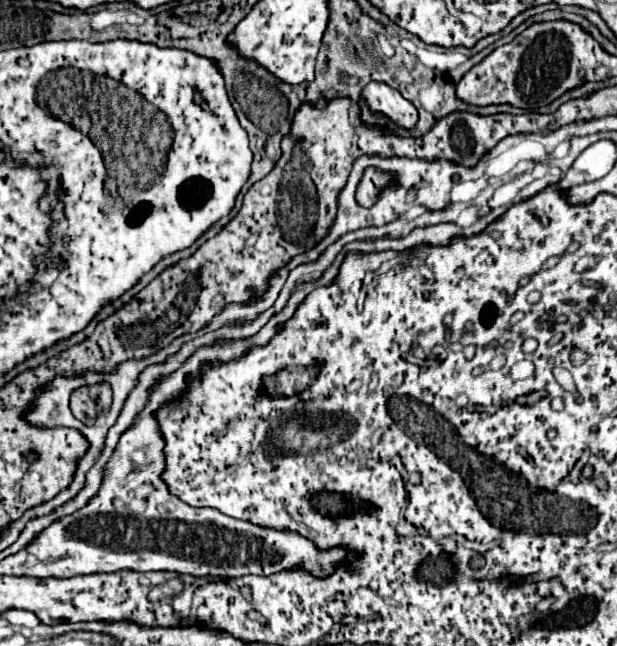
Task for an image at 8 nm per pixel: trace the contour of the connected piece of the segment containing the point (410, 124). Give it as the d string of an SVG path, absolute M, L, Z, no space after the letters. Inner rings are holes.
M370 82L362 90L362 98L366 100L372 114L382 114L390 118L396 126L412 130L418 122L418 112L412 102L402 98L402 94L388 84Z

